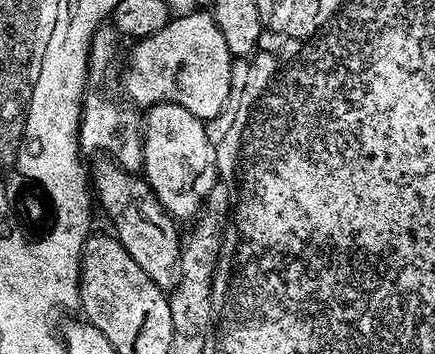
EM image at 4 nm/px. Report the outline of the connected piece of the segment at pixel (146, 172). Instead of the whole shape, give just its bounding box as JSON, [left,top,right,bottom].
[140,103,214,221]

